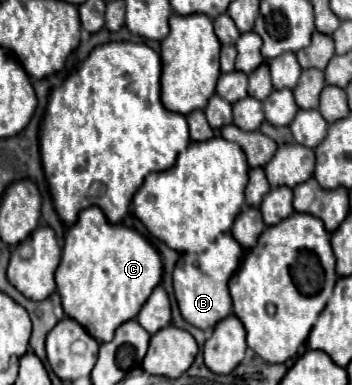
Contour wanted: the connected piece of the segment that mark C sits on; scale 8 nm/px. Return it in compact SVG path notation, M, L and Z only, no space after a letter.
M100 207L80 211L76 225L66 233L62 261L56 271L58 293L68 317L84 325L100 343L110 341L118 325L138 315L160 279L162 259L136 229L108 223Z

